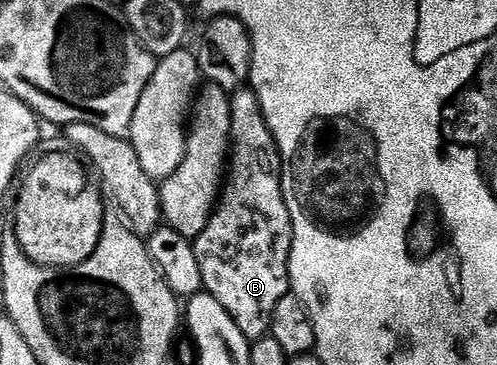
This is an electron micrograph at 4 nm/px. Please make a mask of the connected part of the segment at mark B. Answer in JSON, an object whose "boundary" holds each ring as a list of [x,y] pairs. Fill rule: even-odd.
{"boundary":[[[246,85],[232,92],[229,100],[231,101],[231,137],[229,138],[231,154],[227,164],[227,182],[224,184],[221,197],[213,209],[211,221],[207,221],[207,229],[203,229],[203,233],[199,233],[199,237],[192,240],[192,244],[195,249],[195,257],[199,257],[199,273],[203,273],[204,290],[211,297],[215,297],[215,301],[219,301],[219,305],[223,305],[223,309],[227,309],[227,313],[233,318],[235,325],[239,325],[239,329],[245,334],[246,339],[252,341],[266,338],[269,335],[269,326],[273,320],[275,305],[279,305],[279,301],[283,301],[283,297],[290,294],[289,258],[293,248],[293,222],[281,188],[281,151],[267,125],[267,117],[263,113],[263,105],[259,105],[259,97],[253,92],[252,86]]]}

